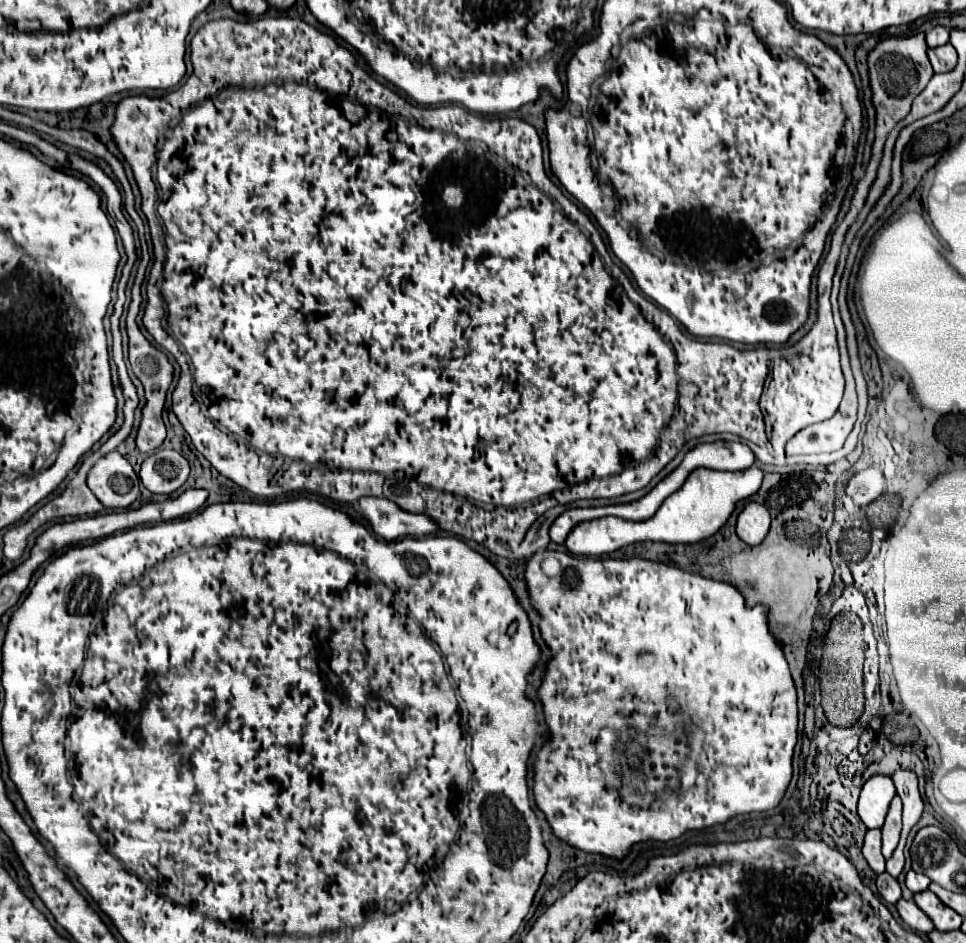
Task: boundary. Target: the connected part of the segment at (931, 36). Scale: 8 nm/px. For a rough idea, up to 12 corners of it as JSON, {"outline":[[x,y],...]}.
{"outline":[[942,25],[926,33],[928,47],[950,41],[950,31]]}

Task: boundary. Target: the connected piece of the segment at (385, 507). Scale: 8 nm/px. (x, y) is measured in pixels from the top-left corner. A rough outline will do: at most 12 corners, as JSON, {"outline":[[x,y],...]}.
{"outline":[[364,497],[358,505],[372,529],[388,541],[438,533],[426,515]]}

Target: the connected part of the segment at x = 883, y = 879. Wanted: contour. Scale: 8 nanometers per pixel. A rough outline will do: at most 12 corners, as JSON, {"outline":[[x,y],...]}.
{"outline":[[890,873],[876,879],[878,893],[884,901],[900,899],[900,885]]}

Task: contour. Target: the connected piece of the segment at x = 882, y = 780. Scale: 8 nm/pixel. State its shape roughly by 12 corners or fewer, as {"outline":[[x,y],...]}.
{"outline":[[890,775],[864,783],[858,815],[868,829],[884,825],[896,789]]}

